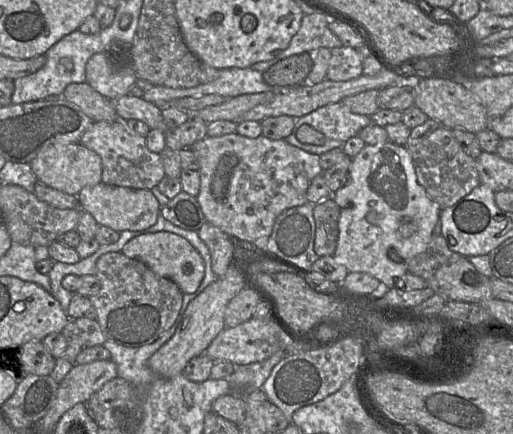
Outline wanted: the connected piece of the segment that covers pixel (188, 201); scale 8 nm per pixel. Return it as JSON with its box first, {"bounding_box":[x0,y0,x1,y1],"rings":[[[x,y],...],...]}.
{"bounding_box":[160,190,206,232],"rings":[[[183,190],[160,207],[160,213],[173,225],[189,231],[198,232],[206,222],[197,198]]]}

